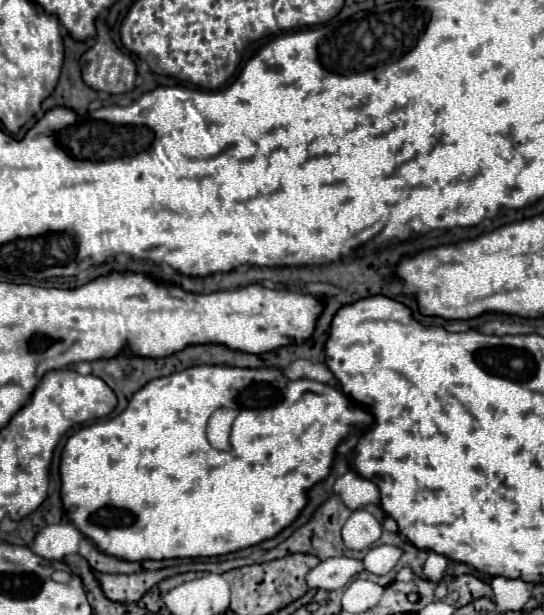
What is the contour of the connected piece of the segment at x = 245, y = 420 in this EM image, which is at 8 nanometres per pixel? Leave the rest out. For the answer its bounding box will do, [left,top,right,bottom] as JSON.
[60,366,374,560]

